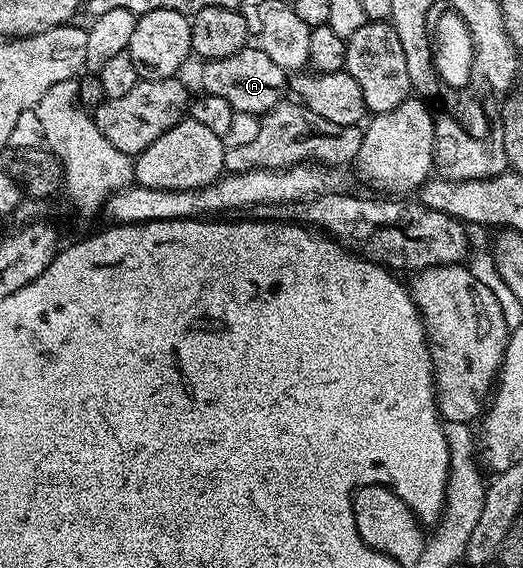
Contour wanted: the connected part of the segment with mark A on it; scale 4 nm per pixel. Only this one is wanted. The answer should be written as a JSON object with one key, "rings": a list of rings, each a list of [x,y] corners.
{"rings":[[[247,45],[241,51],[232,53],[232,57],[212,59],[201,64],[201,90],[212,97],[220,97],[228,101],[235,111],[252,113],[256,116],[267,114],[278,103],[283,102],[288,91],[288,72],[275,65],[268,53],[264,53],[257,45]]]}

